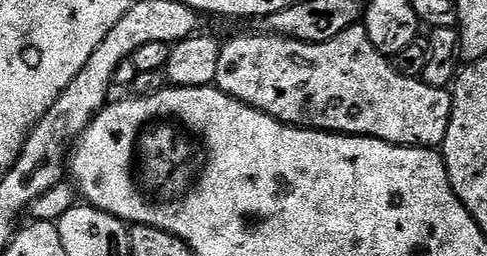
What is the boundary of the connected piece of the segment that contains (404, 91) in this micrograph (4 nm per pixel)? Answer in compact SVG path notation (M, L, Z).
M361 23L348 27L348 31L340 31L336 39L324 43L304 43L255 31L234 37L222 45L214 85L232 99L296 129L344 133L347 137L371 137L389 145L409 145L420 149L441 146L452 115L454 98L451 90L428 87L428 83L417 76L405 77L390 65L393 65L391 58L372 47L372 39L368 39L368 31L364 31Z

